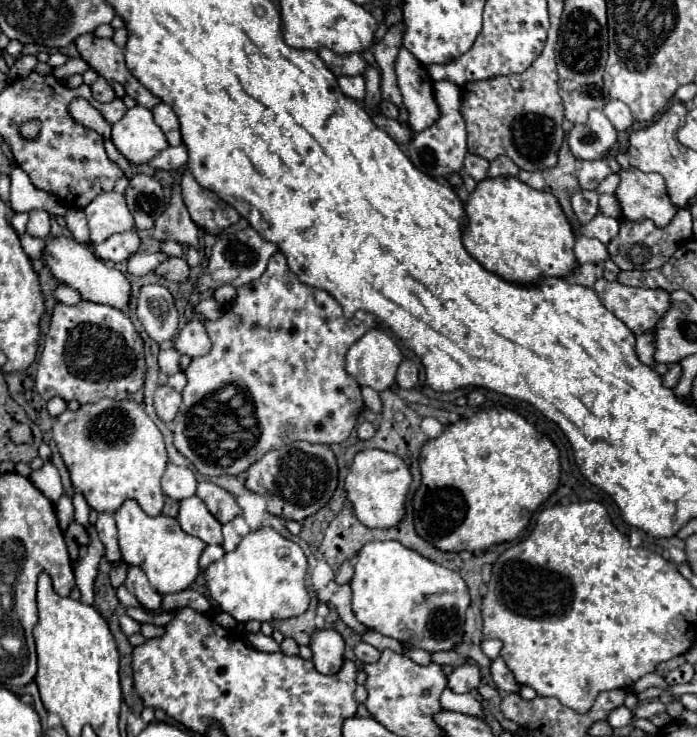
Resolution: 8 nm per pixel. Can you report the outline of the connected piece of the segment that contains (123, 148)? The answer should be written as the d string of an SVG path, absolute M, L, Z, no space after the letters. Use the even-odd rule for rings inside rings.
M143 106L127 110L127 114L113 124L111 140L115 148L135 166L147 164L155 154L169 146L161 128L155 124L151 110Z

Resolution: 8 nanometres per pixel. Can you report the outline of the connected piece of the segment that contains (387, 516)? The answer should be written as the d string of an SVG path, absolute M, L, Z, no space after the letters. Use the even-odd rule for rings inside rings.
M377 448L359 452L345 478L345 492L353 504L353 512L369 528L393 528L403 520L409 486L411 474L407 464L399 456Z

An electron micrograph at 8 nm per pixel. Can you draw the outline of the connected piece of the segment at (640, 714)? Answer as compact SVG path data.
M653 700L653 702L647 702L647 704L641 704L637 710L635 710L635 716L637 718L651 718L655 714L659 714L663 710L661 702L659 700Z

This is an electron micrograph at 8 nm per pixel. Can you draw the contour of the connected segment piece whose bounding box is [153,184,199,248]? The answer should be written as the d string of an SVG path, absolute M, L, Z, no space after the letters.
M179 184L171 186L171 198L167 210L155 222L155 238L157 240L173 240L185 246L199 248L199 228L189 218L189 212L183 204Z

